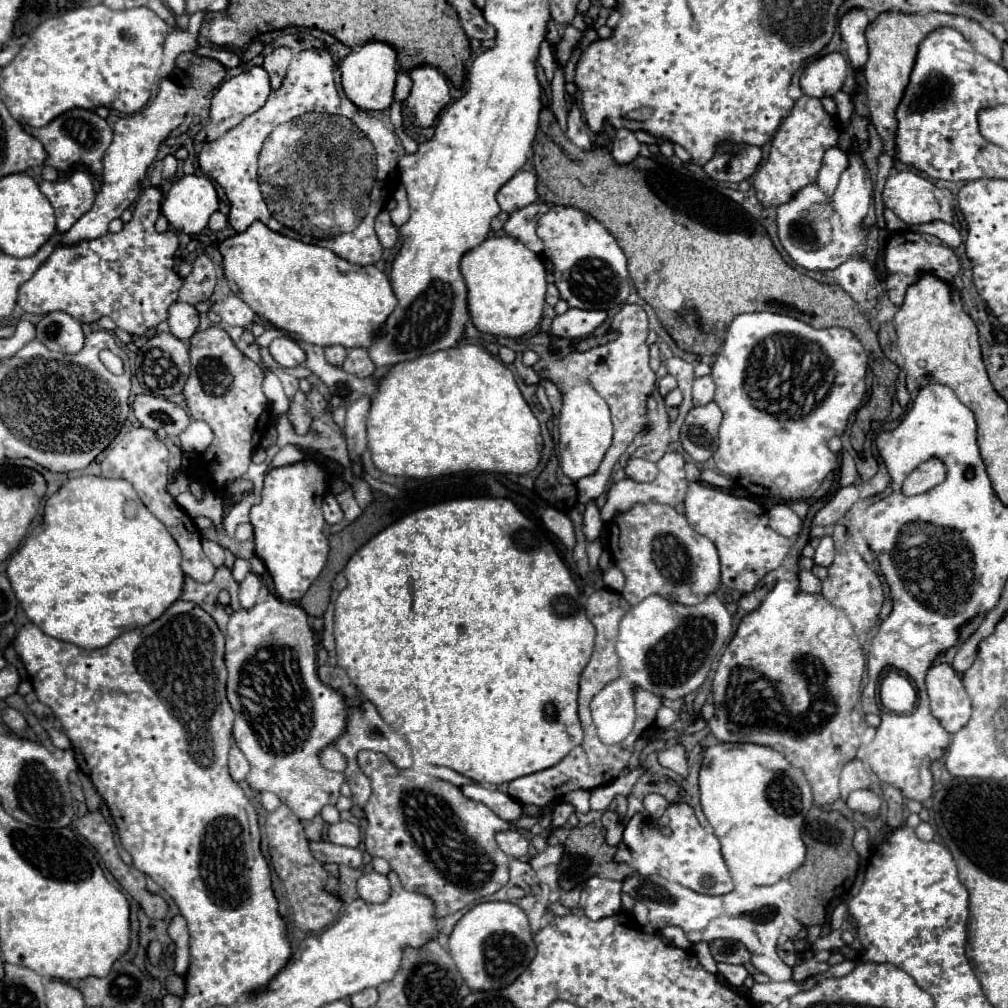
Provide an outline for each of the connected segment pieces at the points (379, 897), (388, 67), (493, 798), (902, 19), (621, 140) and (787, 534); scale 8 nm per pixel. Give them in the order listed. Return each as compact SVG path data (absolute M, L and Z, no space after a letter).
M368 872L368 874L360 876L360 880L358 880L358 896L362 900L380 904L380 902L388 900L388 894L390 894L390 884L388 884L388 878L384 874Z
M366 42L364 46L354 48L344 62L340 64L342 72L342 86L346 96L365 111L386 110L392 104L396 77L398 74L398 62L396 62L396 50L386 42Z
M468 784L468 786L462 786L462 790L468 798L486 804L492 812L496 812L500 818L508 822L514 822L522 816L522 804L500 790L488 790L480 784Z
M882 12L876 16L874 22L868 24L866 28L866 42L868 42L868 62L862 70L864 80L866 80L866 96L868 96L868 110L870 110L870 120L874 122L878 134L882 136L884 142L884 152L878 158L878 166L884 170L890 170L894 164L894 136L896 136L896 106L904 94L904 86L908 84L908 74L912 70L912 62L916 58L916 50L924 34L934 30L936 26L950 26L958 28L968 42L976 46L980 54L990 58L992 62L1000 62L1000 40L982 28L976 20L970 20L966 16L956 16L956 14L944 14L944 12L928 12L928 14L904 14L904 12Z
M620 128L614 136L614 146L612 146L612 156L618 164L628 164L632 162L640 152L640 142L636 140L632 130Z
M776 504L768 510L770 528L784 538L796 538L802 530L800 516L788 504Z

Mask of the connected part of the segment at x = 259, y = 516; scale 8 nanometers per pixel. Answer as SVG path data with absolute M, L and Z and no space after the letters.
M314 460L276 468L264 478L262 502L250 512L256 556L266 564L276 594L282 600L300 600L326 564L328 538L322 532L322 496L326 494L326 480L326 472Z

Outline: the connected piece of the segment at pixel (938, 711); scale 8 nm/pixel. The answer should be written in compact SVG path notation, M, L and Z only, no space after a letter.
M934 664L926 672L926 690L930 710L946 732L954 734L970 720L970 698L962 686L962 678L950 664Z

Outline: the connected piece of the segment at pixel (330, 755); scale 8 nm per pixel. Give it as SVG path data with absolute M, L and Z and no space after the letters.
M332 744L326 746L326 748L322 750L322 754L320 754L320 762L322 762L322 766L324 766L326 770L342 772L342 770L346 768L346 758L344 758Z

